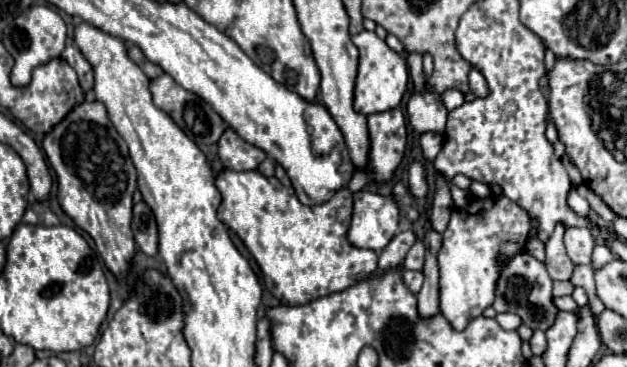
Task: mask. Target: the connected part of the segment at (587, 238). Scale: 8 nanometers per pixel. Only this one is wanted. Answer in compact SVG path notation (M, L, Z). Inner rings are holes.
M569 229L565 231L565 249L575 265L589 265L595 239L589 229Z

